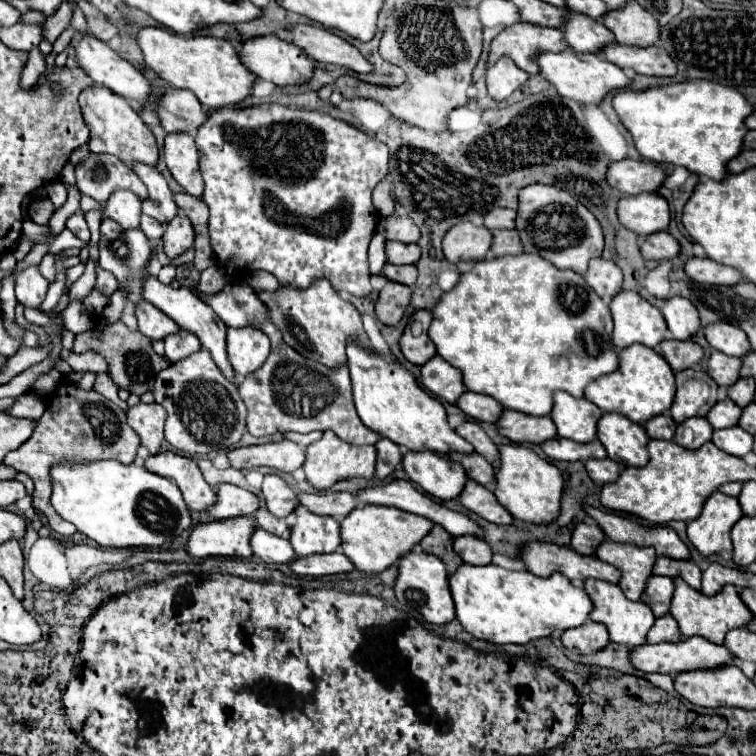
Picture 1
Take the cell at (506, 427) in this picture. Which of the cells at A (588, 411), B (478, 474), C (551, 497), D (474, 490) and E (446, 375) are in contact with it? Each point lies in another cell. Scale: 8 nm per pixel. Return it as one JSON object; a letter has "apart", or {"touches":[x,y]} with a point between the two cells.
{"A":{"touches":[554,425]},"B":"apart","C":{"touches":[515,442]},"D":"apart","E":"apart"}

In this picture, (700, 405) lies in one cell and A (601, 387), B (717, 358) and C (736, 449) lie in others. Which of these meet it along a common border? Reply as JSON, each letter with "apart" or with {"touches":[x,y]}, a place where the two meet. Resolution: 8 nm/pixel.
{"A":{"touches":[675,392]},"B":{"touches":[713,378]},"C":"apart"}

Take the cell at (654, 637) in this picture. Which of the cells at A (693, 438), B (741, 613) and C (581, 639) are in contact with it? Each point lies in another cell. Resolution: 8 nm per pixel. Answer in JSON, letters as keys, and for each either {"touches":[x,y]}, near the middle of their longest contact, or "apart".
{"A":"apart","B":{"touches":[676,623]},"C":"apart"}

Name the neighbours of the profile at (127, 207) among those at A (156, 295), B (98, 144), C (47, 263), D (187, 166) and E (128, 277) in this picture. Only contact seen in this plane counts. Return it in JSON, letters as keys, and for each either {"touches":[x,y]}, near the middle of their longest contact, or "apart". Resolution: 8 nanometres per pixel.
{"A":"apart","B":"apart","C":"apart","D":"apart","E":{"touches":[120,224]}}

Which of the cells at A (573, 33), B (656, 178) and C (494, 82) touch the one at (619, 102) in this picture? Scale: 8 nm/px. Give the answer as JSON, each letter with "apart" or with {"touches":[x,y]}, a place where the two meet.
{"A":"apart","B":{"touches":[655,162]},"C":"apart"}

